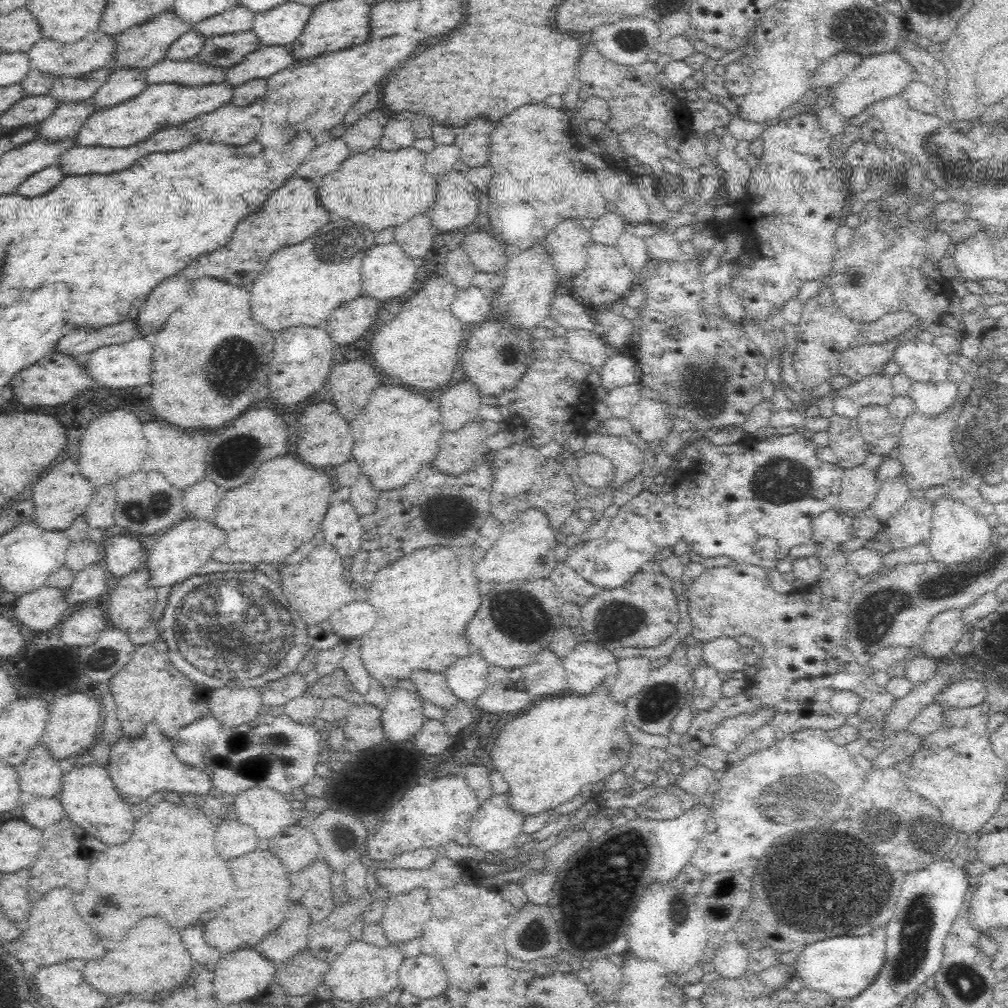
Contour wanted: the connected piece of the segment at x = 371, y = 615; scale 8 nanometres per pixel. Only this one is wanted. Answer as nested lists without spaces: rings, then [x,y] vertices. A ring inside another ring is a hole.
[[[356,600],[333,612],[329,622],[338,637],[358,639],[361,634],[374,628],[376,612],[366,600]]]

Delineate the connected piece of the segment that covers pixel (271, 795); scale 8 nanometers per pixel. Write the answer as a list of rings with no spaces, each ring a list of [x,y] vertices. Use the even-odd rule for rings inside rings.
[[[250,788],[236,796],[234,812],[242,824],[251,826],[260,840],[272,840],[290,826],[294,807],[271,788]]]

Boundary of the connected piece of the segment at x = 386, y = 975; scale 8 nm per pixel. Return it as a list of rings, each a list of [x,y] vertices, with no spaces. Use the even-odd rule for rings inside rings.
[[[354,940],[334,961],[329,963],[322,984],[328,986],[334,997],[356,1003],[366,998],[380,999],[399,985],[399,968],[405,960],[403,946],[406,943],[390,943],[385,948],[377,948],[363,940]]]

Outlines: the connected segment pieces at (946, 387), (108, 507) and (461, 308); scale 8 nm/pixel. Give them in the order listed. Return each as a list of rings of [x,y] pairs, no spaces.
[[[948,379],[942,382],[915,381],[909,388],[908,395],[920,413],[932,418],[952,406],[956,398],[956,384]]]
[[[106,484],[98,488],[92,498],[92,504],[83,514],[89,528],[107,529],[115,524],[116,488],[114,484]]]
[[[475,285],[469,286],[464,292],[458,292],[456,300],[452,302],[452,312],[462,324],[474,324],[484,320],[488,310],[490,306],[486,296]]]

